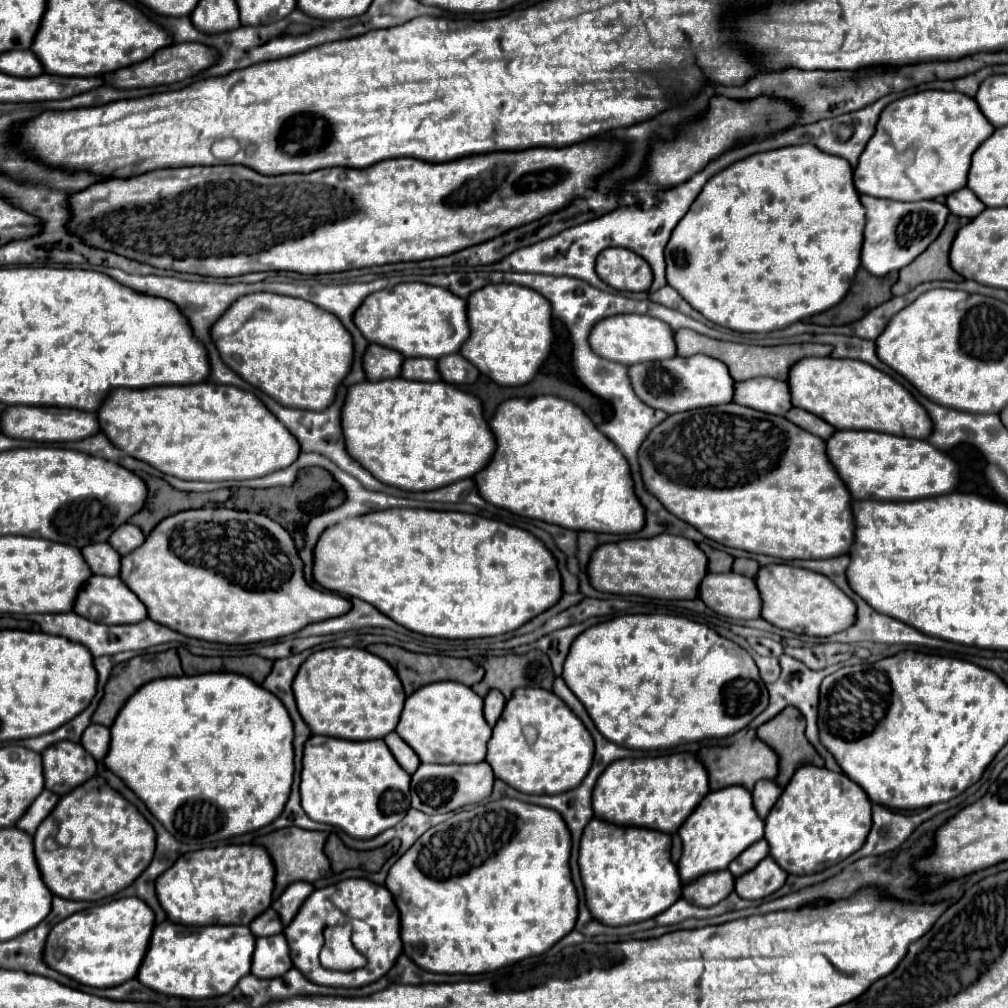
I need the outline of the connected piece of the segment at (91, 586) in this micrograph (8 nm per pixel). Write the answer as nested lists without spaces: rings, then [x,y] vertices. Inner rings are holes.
[[[93,575],[87,581],[83,593],[79,593],[79,601],[75,601],[75,613],[91,621],[103,621],[105,625],[147,619],[147,607],[123,579],[103,575]]]

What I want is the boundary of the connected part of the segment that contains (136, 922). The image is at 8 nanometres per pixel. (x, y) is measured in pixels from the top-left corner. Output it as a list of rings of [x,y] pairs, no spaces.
[[[137,897],[117,899],[107,905],[79,911],[51,929],[43,951],[43,961],[51,969],[89,987],[119,985],[135,977],[149,945],[153,921],[153,911]]]

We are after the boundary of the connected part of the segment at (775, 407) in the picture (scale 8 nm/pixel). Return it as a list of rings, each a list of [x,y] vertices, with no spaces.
[[[771,377],[735,383],[735,403],[775,415],[785,415],[793,407],[789,385]]]

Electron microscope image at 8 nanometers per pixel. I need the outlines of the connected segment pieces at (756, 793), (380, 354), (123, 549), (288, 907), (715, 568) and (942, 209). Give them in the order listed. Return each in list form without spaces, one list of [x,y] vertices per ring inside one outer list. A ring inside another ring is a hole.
[[[759,781],[753,789],[753,807],[761,819],[765,819],[779,799],[781,789],[775,785],[775,781]]]
[[[369,345],[363,367],[369,381],[381,381],[381,379],[395,379],[401,375],[405,357],[401,353],[395,353],[393,349],[383,349],[381,345]]]
[[[121,525],[111,537],[109,537],[109,543],[113,545],[115,551],[119,551],[121,555],[127,555],[131,551],[135,551],[137,547],[141,547],[145,541],[145,535],[143,531],[137,527],[137,525]]]
[[[303,881],[291,883],[291,885],[283,891],[283,895],[271,905],[271,907],[279,913],[283,927],[287,927],[287,925],[291,923],[291,919],[293,919],[295,913],[297,913],[297,909],[299,909],[301,903],[311,895],[311,891],[313,891],[313,885],[311,885],[311,883],[303,883]]]
[[[701,543],[699,547],[705,551],[705,555],[709,559],[709,571],[723,573],[723,571],[731,571],[733,569],[733,561],[735,559],[729,553],[725,553],[721,549],[715,549],[715,547],[709,547],[707,543]]]
[[[861,195],[861,203],[867,209],[867,225],[865,225],[865,241],[861,251],[861,265],[873,275],[887,275],[891,271],[899,271],[909,265],[915,257],[919,257],[941,233],[945,227],[949,209],[937,201],[891,201],[879,199],[871,195]]]

